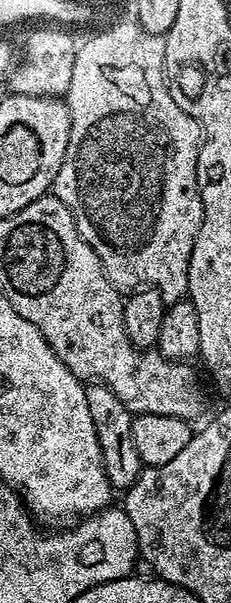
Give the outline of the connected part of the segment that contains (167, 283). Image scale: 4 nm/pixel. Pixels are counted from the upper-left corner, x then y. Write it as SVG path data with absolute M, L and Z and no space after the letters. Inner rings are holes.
M135 22L113 23L105 27L105 32L92 36L76 49L74 58L74 78L70 78L70 86L66 93L66 103L70 110L70 142L66 142L66 158L62 158L62 166L54 178L51 191L76 217L76 228L80 236L98 254L104 272L110 282L121 290L135 290L142 287L156 288L165 302L183 300L188 295L188 263L190 250L194 250L194 238L202 226L202 198L196 181L198 166L198 150L202 143L200 124L174 98L170 98L168 82L164 79L164 36L150 34Z

